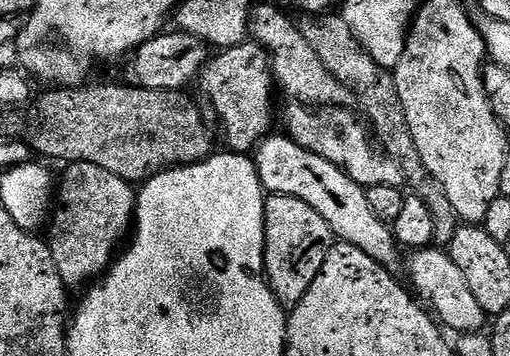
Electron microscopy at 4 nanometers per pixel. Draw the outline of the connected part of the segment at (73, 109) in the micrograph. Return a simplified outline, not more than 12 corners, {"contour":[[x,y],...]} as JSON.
{"contour":[[48,89],[23,112],[45,160],[143,185],[213,154],[187,94]]}

